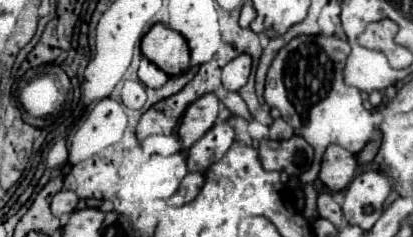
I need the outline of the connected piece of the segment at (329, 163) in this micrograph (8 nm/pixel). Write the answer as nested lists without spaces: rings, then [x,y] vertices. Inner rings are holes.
[[[331,144],[323,154],[319,178],[329,190],[337,192],[343,190],[353,180],[355,168],[357,168],[355,156],[351,152],[345,152],[345,148]]]

